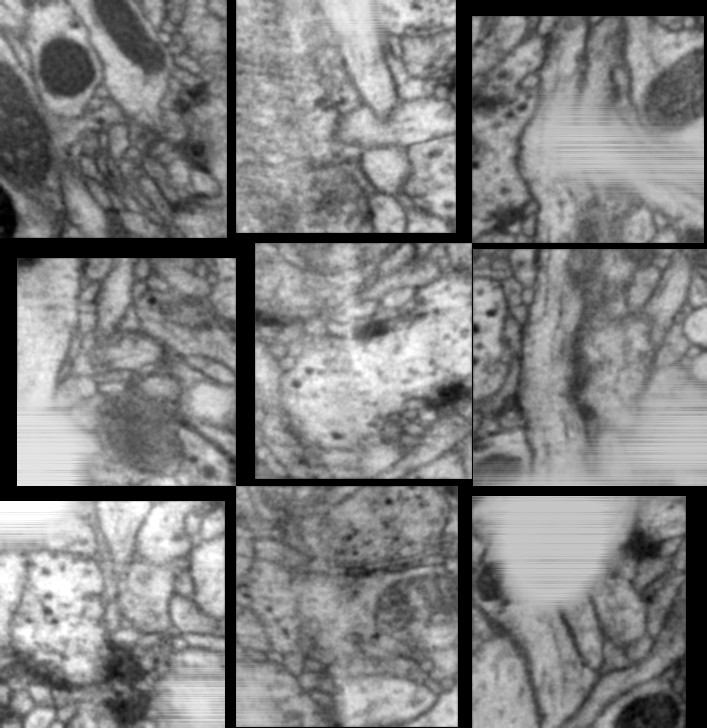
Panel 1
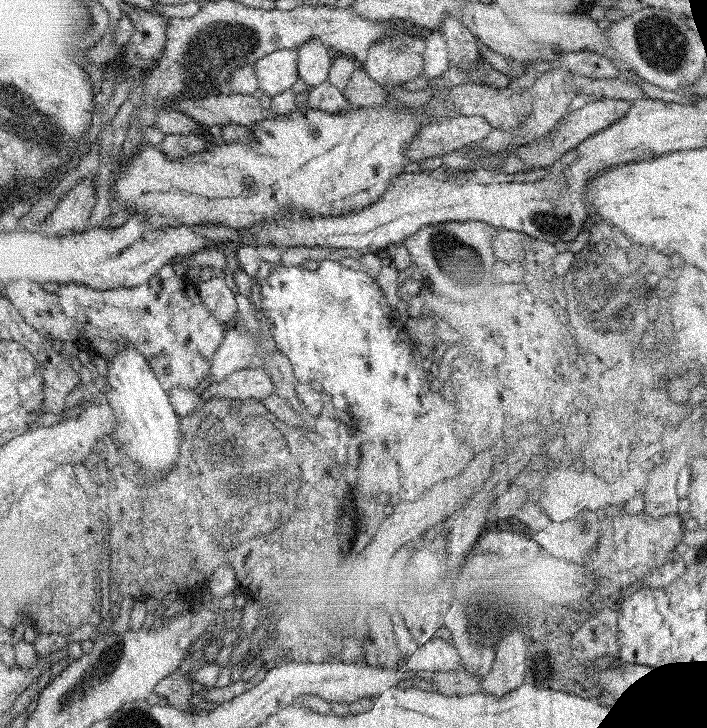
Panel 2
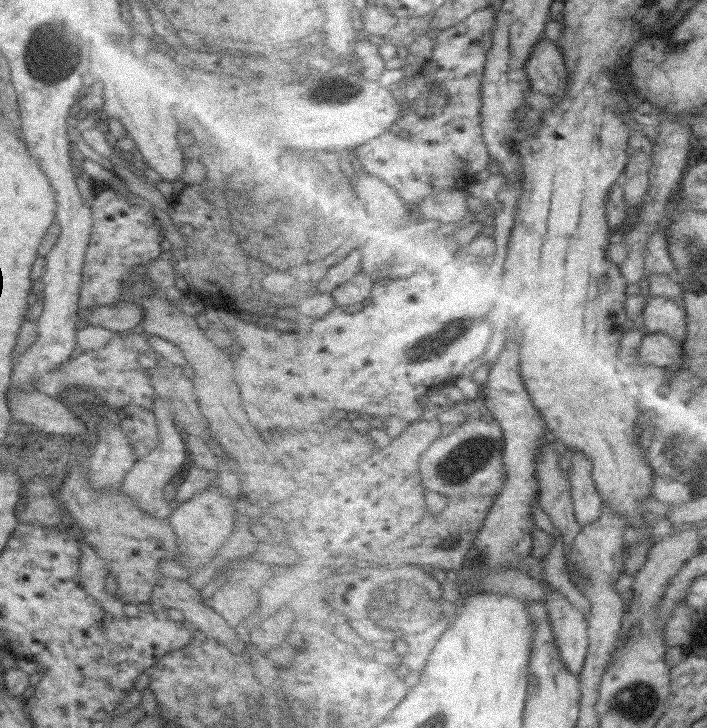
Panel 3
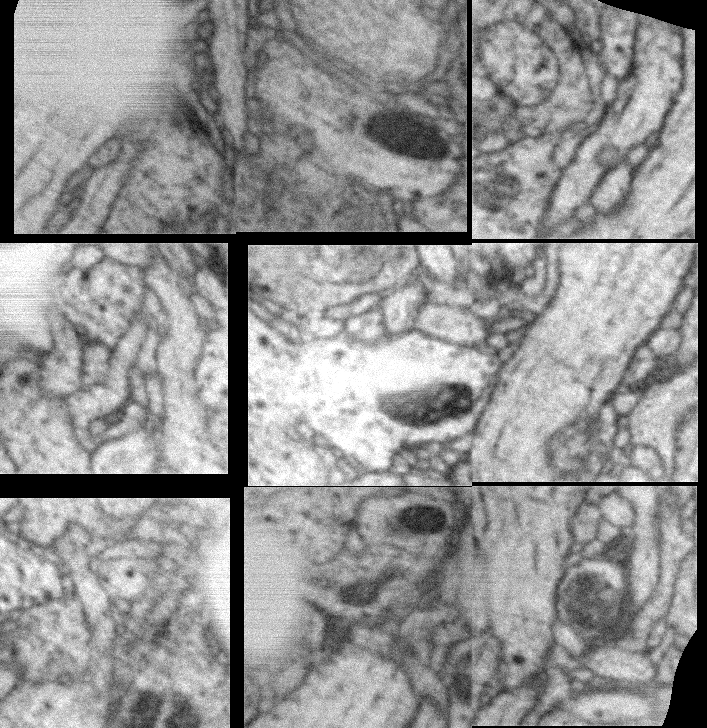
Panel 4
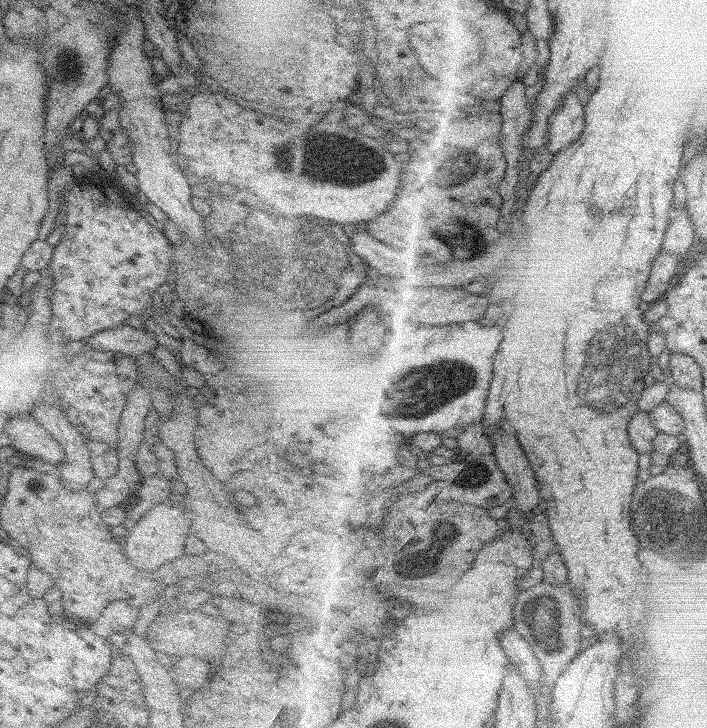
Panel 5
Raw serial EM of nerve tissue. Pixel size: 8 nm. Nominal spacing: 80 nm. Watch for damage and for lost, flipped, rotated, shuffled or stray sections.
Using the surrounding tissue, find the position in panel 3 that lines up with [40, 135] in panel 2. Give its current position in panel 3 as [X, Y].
[644, 67]

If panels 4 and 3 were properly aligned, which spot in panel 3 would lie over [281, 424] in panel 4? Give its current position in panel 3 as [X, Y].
[311, 414]

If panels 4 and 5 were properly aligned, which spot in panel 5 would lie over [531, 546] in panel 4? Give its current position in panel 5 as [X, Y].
[592, 476]

